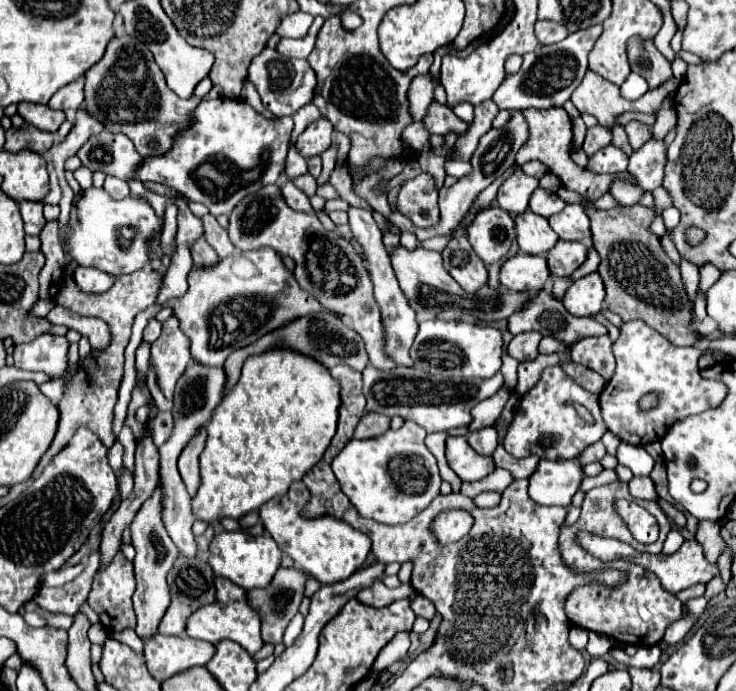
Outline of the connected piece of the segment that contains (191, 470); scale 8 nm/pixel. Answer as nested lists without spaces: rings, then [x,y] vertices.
[[[206,428],[200,430],[200,434],[186,446],[186,450],[180,454],[180,460],[178,460],[178,470],[180,470],[180,476],[182,476],[184,484],[188,486],[190,498],[194,498],[196,490],[200,488],[198,456],[200,456],[200,452],[204,448],[204,442],[206,442]]]

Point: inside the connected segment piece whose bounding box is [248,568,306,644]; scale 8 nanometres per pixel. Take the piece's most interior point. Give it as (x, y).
(277, 604)

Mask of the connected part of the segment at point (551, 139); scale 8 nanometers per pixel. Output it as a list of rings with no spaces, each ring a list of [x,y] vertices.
[[[528,108],[524,110],[524,116],[528,120],[530,126],[530,138],[528,142],[520,148],[520,152],[516,154],[516,164],[524,164],[528,160],[540,160],[552,174],[556,174],[562,182],[564,188],[574,190],[582,196],[586,196],[588,200],[596,200],[602,194],[608,192],[610,184],[614,178],[612,174],[592,174],[590,170],[584,170],[580,166],[574,164],[574,160],[570,158],[570,148],[572,148],[572,120],[566,114],[564,108],[548,108],[548,110],[536,110],[536,108]]]

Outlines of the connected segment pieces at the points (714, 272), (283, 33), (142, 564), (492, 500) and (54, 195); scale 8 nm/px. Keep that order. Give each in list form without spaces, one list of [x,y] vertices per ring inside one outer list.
[[[706,264],[700,268],[700,292],[706,294],[708,288],[720,278],[720,270],[714,268],[712,264]]]
[[[302,10],[286,14],[286,16],[280,18],[276,34],[280,38],[302,38],[302,36],[306,36],[312,20],[314,20],[314,16],[302,12]]]
[[[156,488],[154,496],[144,502],[140,512],[130,524],[132,530],[132,544],[136,548],[136,560],[134,560],[134,572],[138,588],[134,592],[134,612],[136,612],[136,634],[140,638],[148,638],[158,632],[158,624],[170,604],[170,590],[166,584],[166,576],[178,556],[178,550],[174,542],[170,540],[162,516],[160,516],[160,488]]]
[[[488,490],[488,492],[480,492],[476,498],[474,498],[474,502],[478,504],[478,506],[482,506],[482,508],[490,508],[490,506],[496,506],[498,502],[500,502],[500,492],[492,492],[492,490]]]
[[[52,164],[48,166],[48,170],[50,170],[50,192],[48,192],[48,196],[46,196],[42,202],[44,202],[44,204],[58,204],[60,198],[62,198],[62,190],[60,190],[56,174],[52,172]]]

